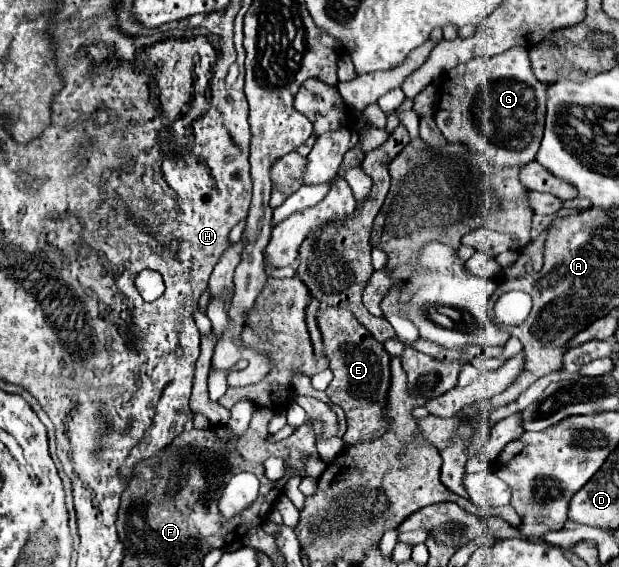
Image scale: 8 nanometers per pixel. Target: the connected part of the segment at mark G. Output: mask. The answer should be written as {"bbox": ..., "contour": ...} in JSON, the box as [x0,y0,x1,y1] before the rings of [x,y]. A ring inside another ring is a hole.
{"bbox":[434,46,548,168],"contour":[[[524,46],[490,58],[476,56],[466,64],[458,64],[444,74],[442,84],[446,94],[440,94],[434,118],[440,132],[452,144],[464,144],[470,150],[476,148],[476,152],[498,168],[524,166],[536,158],[544,132],[548,86],[534,78]],[[474,112],[484,112],[484,116],[474,118]]]}

